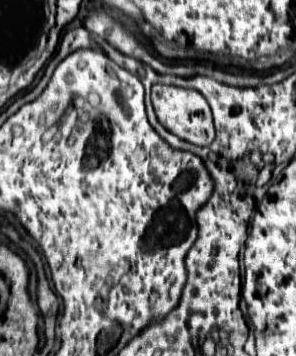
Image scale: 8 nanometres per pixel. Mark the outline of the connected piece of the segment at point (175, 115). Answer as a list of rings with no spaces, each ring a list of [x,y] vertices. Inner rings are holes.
[[[154,84],[152,86],[152,104],[154,104],[154,112],[158,116],[158,122],[168,132],[176,134],[180,140],[186,140],[196,146],[210,146],[214,142],[216,130],[212,124],[212,112],[210,112],[206,98],[202,98],[200,92],[184,90],[184,88],[176,88],[176,86]]]

